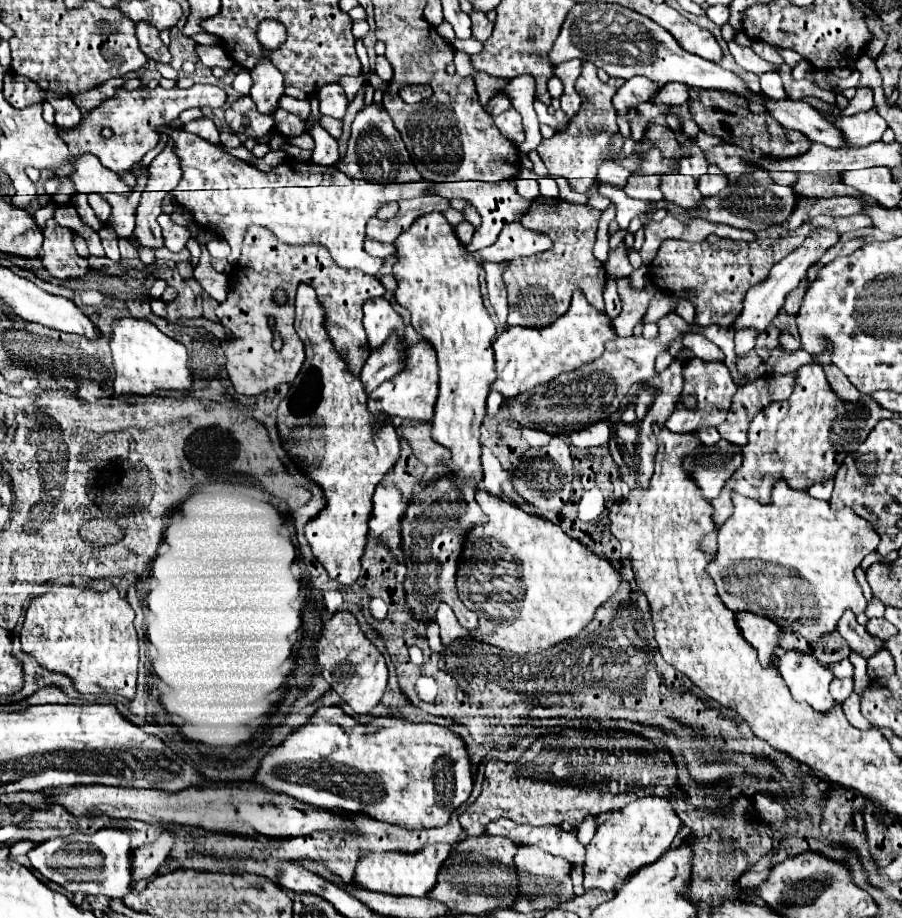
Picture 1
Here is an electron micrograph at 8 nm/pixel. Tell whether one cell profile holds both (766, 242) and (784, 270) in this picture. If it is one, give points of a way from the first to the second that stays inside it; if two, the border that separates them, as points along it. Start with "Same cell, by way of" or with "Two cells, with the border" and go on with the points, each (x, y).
Two cells, with the border (760, 283), (770, 277), (770, 270), (779, 261), (789, 256), (789, 253), (792, 253), (801, 245)

